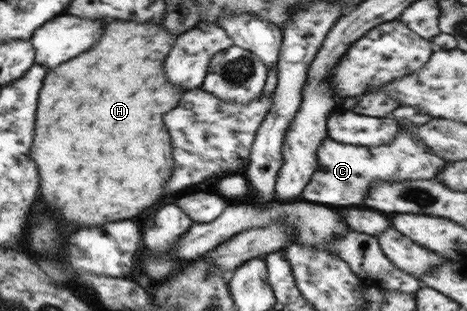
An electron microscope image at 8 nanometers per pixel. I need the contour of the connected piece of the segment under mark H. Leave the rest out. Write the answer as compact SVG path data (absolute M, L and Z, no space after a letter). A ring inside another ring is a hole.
M115 20L113 24L105 26L105 36L97 46L87 50L83 56L77 56L75 60L61 64L59 68L47 72L41 87L37 106L37 122L35 122L35 140L31 146L31 158L35 160L41 176L41 198L53 214L59 214L57 218L67 224L67 226L99 226L105 222L115 222L115 220L129 220L137 214L141 214L145 208L153 206L165 190L165 182L171 178L173 170L173 156L171 156L171 144L169 144L169 132L163 124L163 114L167 114L175 104L179 104L181 92L175 92L171 84L167 84L167 78L163 74L163 58L171 50L173 36L169 32L163 32L161 24L127 24L123 20Z

